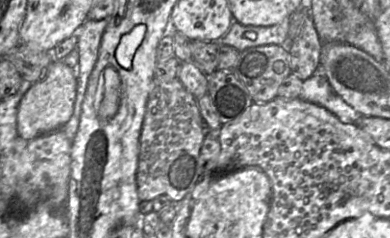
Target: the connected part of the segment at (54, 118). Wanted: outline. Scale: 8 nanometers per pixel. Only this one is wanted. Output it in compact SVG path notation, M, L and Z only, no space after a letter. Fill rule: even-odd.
M54 60L46 73L22 97L17 113L18 135L25 140L61 129L71 118L77 94L77 68Z

